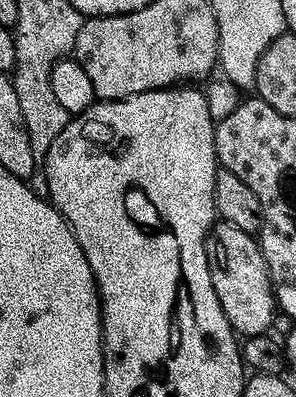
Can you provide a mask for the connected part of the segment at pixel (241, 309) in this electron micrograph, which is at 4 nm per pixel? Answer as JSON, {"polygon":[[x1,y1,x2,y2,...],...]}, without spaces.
{"polygon":[[217,222,208,232,208,264,212,267,210,277,214,281,214,293,218,293,222,313,226,313,237,336,265,334,272,318,278,315,278,308,268,263,262,257,257,236,251,231,238,229,238,225]]}

